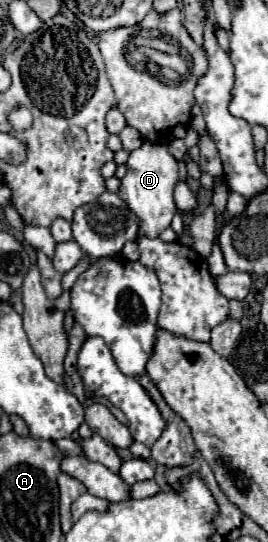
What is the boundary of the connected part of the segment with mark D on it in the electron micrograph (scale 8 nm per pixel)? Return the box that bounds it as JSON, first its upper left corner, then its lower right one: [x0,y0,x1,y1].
[118,141,178,239]

